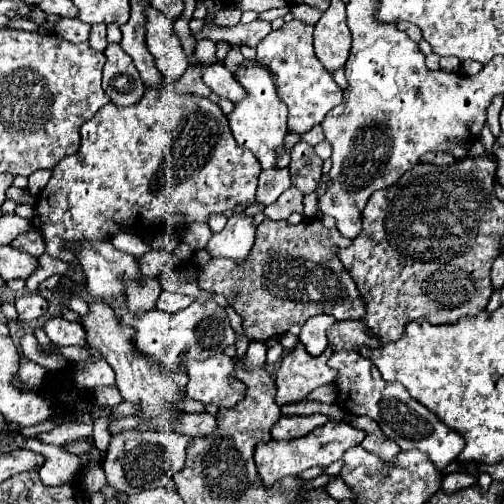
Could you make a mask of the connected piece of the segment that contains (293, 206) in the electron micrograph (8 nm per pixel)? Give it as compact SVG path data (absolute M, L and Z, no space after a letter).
M290 185L272 205L264 209L268 219L288 219L290 213L302 213L302 191Z

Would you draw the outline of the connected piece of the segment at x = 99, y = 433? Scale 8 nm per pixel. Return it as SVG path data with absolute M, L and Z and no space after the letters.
M94 421L94 445L100 453L100 459L106 457L106 451L108 451L108 443L110 443L110 433L106 433L106 421Z

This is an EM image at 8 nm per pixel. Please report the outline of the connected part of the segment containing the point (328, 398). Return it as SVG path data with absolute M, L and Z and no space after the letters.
M324 385L314 389L308 397L308 401L320 401L320 403L334 403L336 401L336 387L334 385Z

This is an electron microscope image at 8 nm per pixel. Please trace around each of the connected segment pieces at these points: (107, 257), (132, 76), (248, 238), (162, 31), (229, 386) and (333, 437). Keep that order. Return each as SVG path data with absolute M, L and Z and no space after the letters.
M76 241L76 243L64 243L66 249L70 249L74 253L74 257L78 259L78 263L82 265L82 271L86 273L86 287L90 291L90 295L94 299L112 299L116 301L116 297L122 297L126 283L122 281L124 277L128 281L134 281L134 277L142 277L138 271L138 261L136 257L118 251L110 241Z
M108 45L104 55L106 65L102 73L102 89L110 97L110 103L118 107L136 105L142 99L146 87L142 85L142 79L138 77L130 57L126 57L120 45Z
M234 213L232 217L228 217L226 227L210 237L206 251L210 253L210 257L228 257L232 261L244 261L254 245L254 233L256 227L252 223L252 217Z
M152 5L146 9L146 45L152 53L160 75L168 83L176 83L182 73L188 69L188 57L180 45L180 39L172 33L174 23L168 17L162 17Z
M224 353L204 361L186 361L186 395L204 405L234 407L244 397L244 385L230 377L234 365Z
M328 421L322 427L316 427L314 431L310 431L304 437L298 439L272 439L268 443L260 441L254 461L258 467L258 475L266 485L272 485L274 481L286 477L286 475L298 475L304 469L310 467L328 467L330 463L338 461L350 447L356 447L364 441L366 433L360 429L350 427L348 423L336 423L336 421Z

